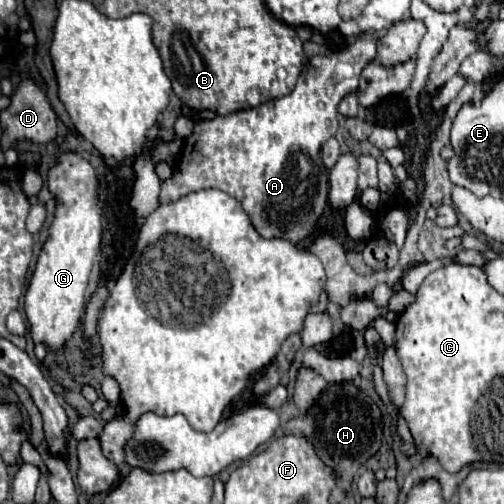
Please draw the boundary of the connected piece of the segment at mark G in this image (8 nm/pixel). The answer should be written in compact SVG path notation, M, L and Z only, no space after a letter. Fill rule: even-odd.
M62 153L54 167L48 171L48 191L56 199L56 209L54 209L54 219L48 229L48 239L42 245L42 251L38 255L38 263L34 269L34 275L30 279L26 297L24 297L24 309L26 317L30 323L30 333L34 341L42 341L48 349L60 349L74 333L76 325L80 323L82 311L84 311L84 291L100 249L100 239L102 239L102 225L100 225L100 213L96 205L96 171L94 167L80 157L78 153Z

